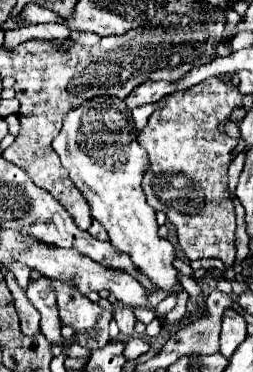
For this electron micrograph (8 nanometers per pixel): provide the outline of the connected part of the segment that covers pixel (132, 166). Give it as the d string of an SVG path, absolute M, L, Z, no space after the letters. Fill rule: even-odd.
M100 95L100 97L94 97L94 99L88 99L84 101L80 107L72 109L64 123L62 123L62 129L58 133L58 137L52 141L52 147L54 151L58 153L64 169L68 171L72 183L76 185L76 189L84 195L86 203L90 205L90 215L92 219L100 221L108 235L110 235L110 243L128 253L134 261L134 265L144 273L148 275L148 279L162 291L170 291L178 279L178 271L172 267L172 261L174 261L174 245L166 239L160 239L158 237L158 225L156 225L156 211L146 203L146 197L142 193L142 173L148 165L148 157L146 157L146 149L142 149L136 141L138 137L138 129L134 125L134 117L130 113L130 109L126 107L126 103L118 97L110 97L110 95Z

